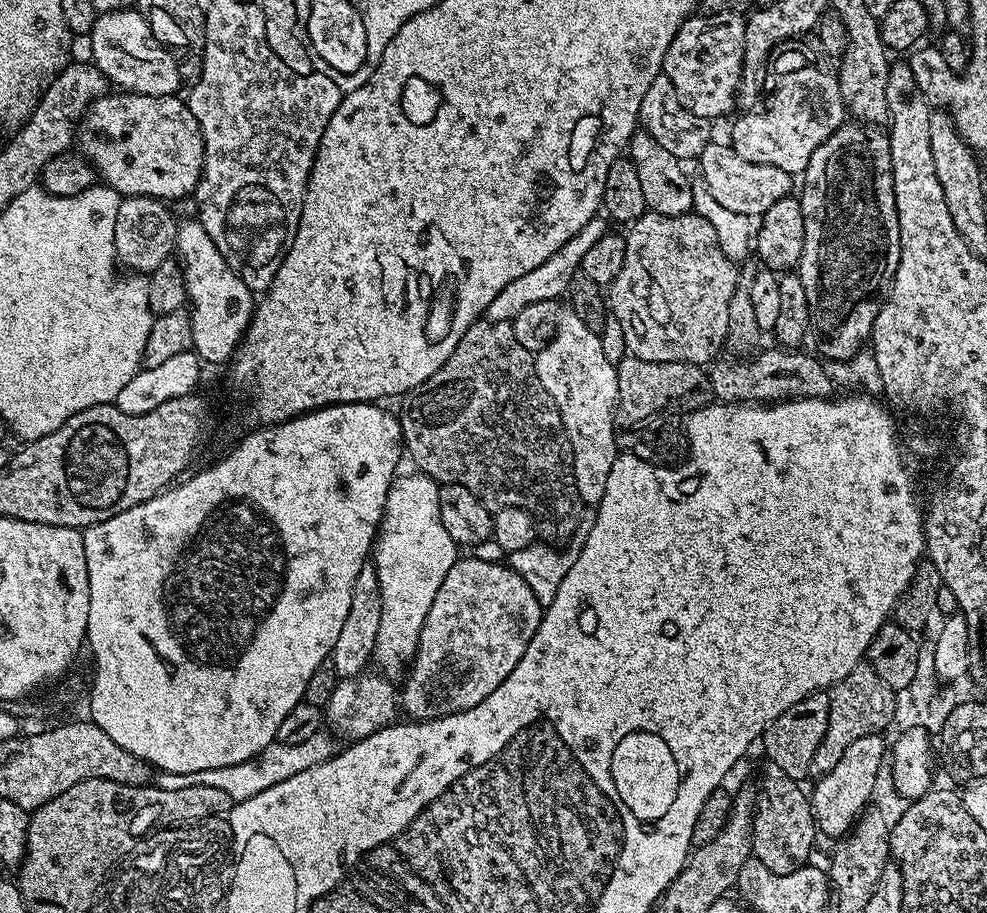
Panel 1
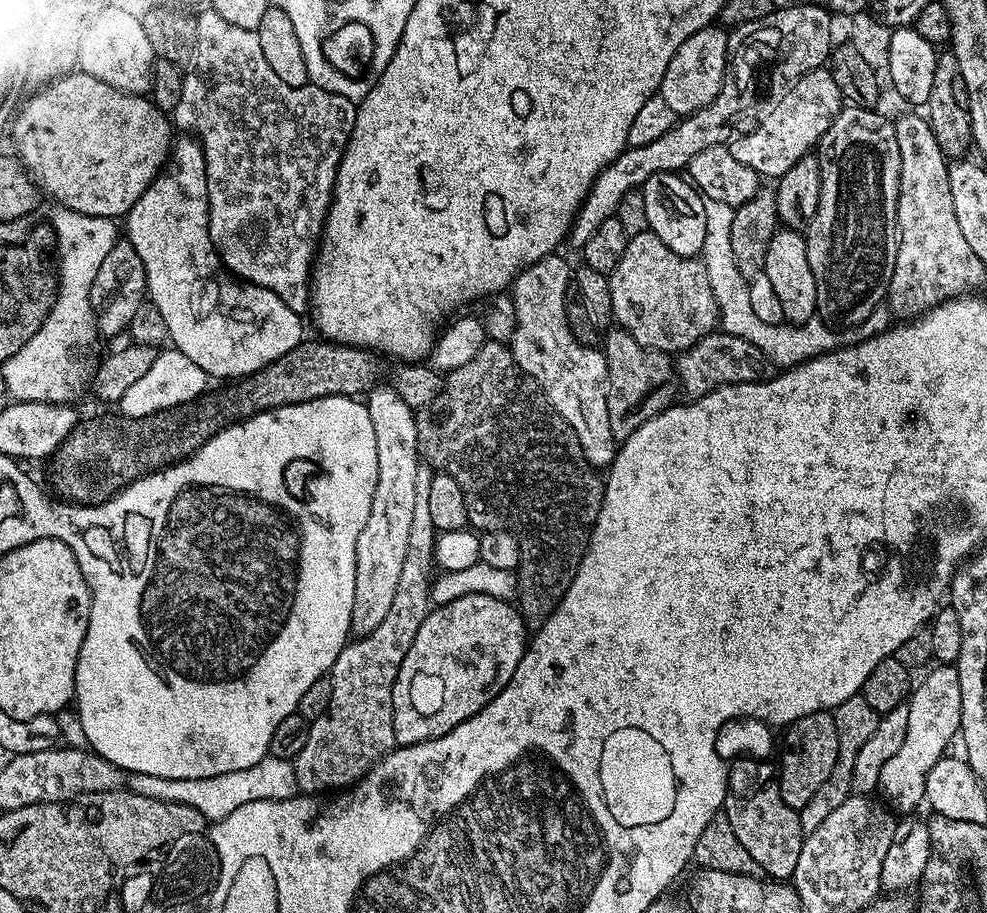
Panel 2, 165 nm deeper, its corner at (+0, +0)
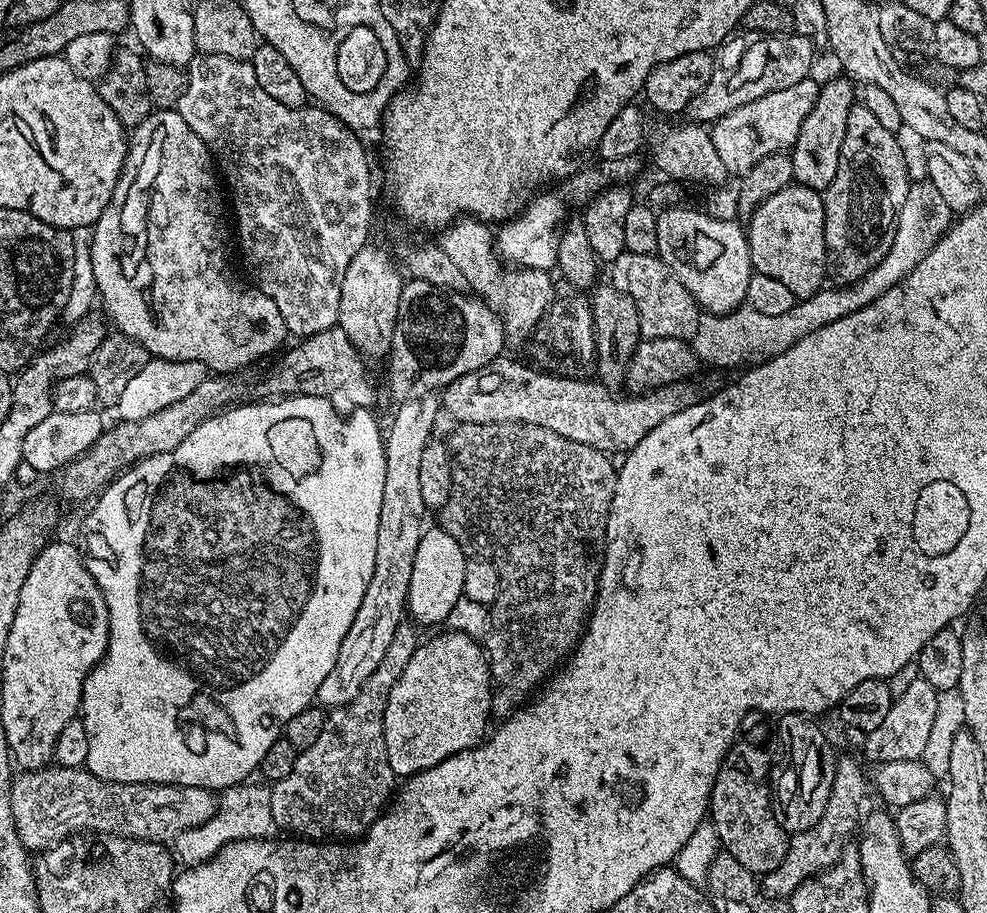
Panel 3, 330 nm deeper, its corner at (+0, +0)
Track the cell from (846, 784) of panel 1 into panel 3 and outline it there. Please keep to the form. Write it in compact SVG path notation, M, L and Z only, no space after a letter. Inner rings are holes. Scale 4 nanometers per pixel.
M921 679L910 682L909 688L893 699L886 719L873 732L863 737L865 754L876 764L921 759L932 740L932 731L936 728L940 700L941 693L937 692L934 686L930 686L930 682Z

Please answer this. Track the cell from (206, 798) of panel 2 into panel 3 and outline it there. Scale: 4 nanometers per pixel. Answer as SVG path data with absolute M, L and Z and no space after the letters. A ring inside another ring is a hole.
M245 782L236 784L233 788L225 788L219 793L216 813L204 824L196 828L188 828L174 841L174 856L181 865L195 866L211 860L225 844L231 844L233 840L254 840L269 835L274 825L271 818L271 787L263 783L252 784Z

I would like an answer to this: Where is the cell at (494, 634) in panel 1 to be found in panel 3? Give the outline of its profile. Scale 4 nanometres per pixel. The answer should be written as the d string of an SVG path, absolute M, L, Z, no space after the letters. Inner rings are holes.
M444 630L433 640L425 639L414 650L385 704L384 730L389 768L397 777L407 778L423 768L438 766L438 762L480 743L489 727L492 698L492 671L488 668L488 657L479 639L451 630Z

